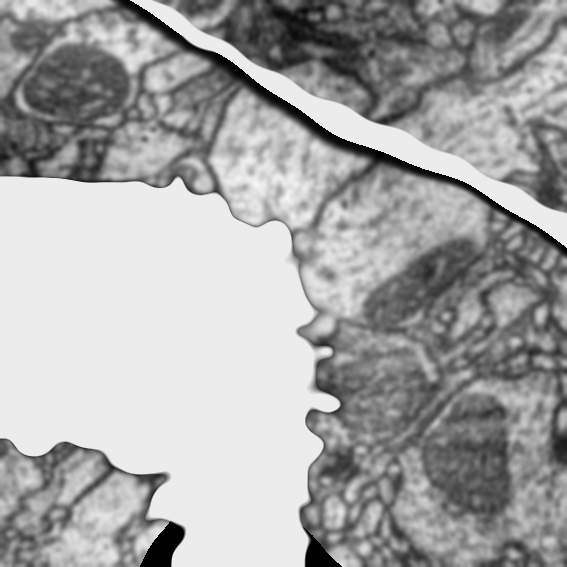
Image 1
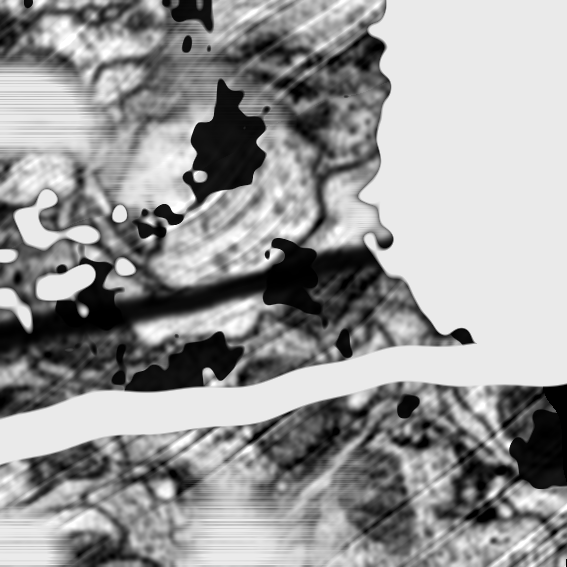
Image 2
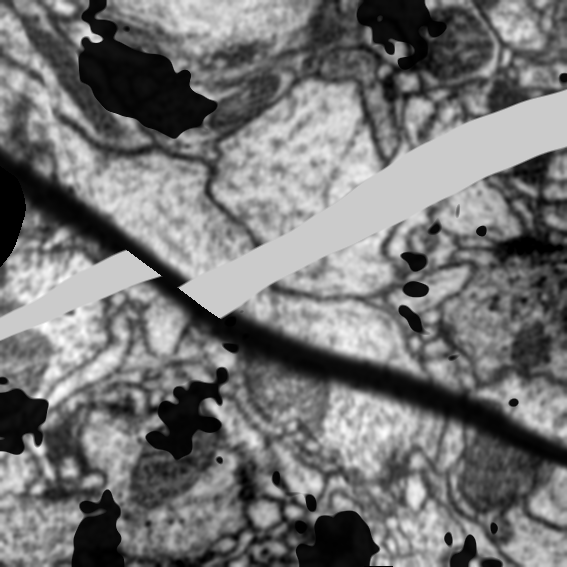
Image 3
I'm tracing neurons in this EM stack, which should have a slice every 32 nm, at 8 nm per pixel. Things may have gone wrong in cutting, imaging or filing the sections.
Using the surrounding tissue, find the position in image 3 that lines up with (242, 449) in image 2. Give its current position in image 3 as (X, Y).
(341, 411)

